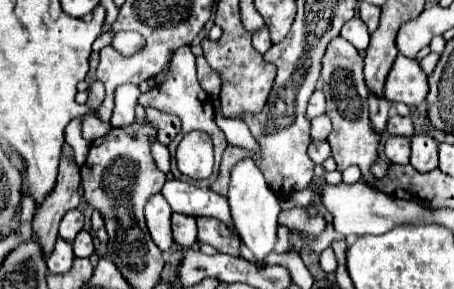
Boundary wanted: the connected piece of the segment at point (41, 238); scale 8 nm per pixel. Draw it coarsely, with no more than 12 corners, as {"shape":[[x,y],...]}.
{"shape":[[64,144],[56,186],[34,214],[46,256],[62,216],[80,204],[80,170]]}

